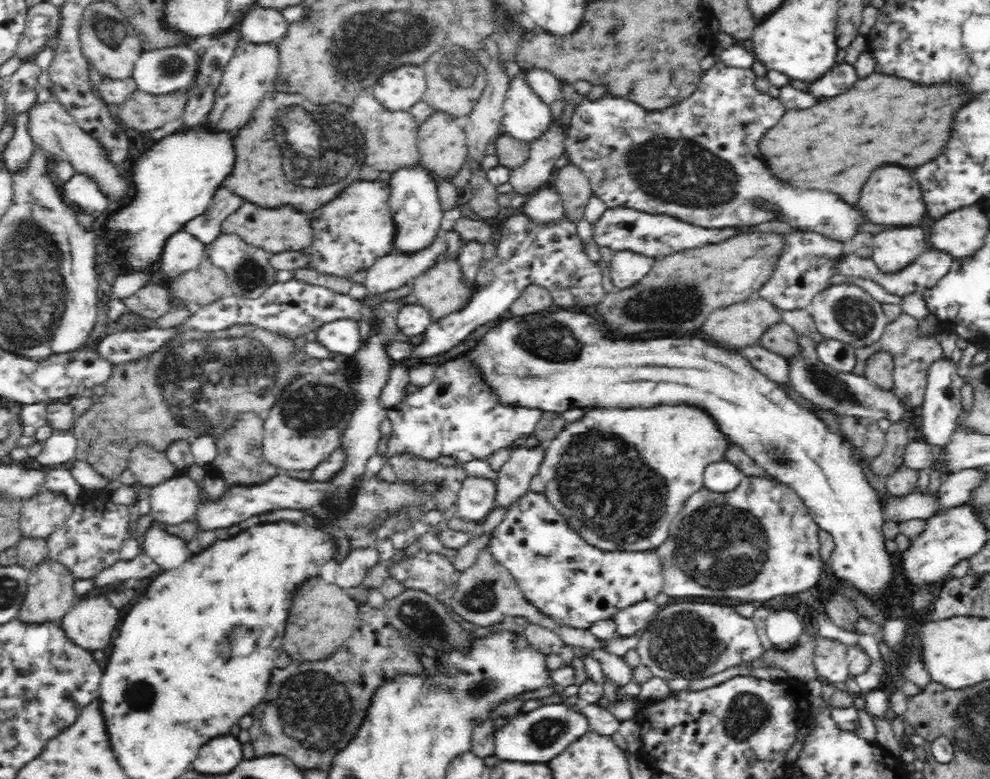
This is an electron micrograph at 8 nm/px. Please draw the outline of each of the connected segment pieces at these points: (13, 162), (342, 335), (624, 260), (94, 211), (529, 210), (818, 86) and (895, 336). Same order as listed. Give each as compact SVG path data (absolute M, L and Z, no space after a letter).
M29 111L17 115L14 134L3 152L3 166L14 174L29 169L33 152L38 149L29 133L28 122L30 122Z
M338 319L316 328L314 341L330 352L338 352L353 357L362 345L359 322L350 319Z
M617 251L610 262L610 276L615 290L635 285L652 270L656 260L632 251Z
M75 172L68 182L63 183L64 192L61 194L64 202L74 209L84 210L90 216L103 216L102 212L112 203L100 192L96 182L86 175Z
M549 185L528 196L521 210L530 221L538 225L556 224L565 218L562 197Z
M838 62L838 66L834 66L834 70L826 72L820 80L812 80L808 82L808 90L814 98L830 98L830 96L838 96L842 92L846 92L856 80L856 70L846 62Z
M903 312L894 321L887 323L882 336L874 344L862 346L862 348L854 347L854 356L856 360L867 361L878 351L890 354L892 361L894 361L892 368L893 393L904 405L916 411L923 402L929 368L934 361L944 358L944 352L938 337L936 335L934 337L922 336L920 334L920 321Z

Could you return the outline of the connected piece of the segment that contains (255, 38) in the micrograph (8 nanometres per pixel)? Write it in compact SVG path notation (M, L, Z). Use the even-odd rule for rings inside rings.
M256 5L245 12L239 26L241 39L258 45L279 42L288 34L288 29L289 23L278 9Z

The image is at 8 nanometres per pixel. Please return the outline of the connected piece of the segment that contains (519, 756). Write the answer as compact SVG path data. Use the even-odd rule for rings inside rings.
M548 700L530 712L520 711L502 728L494 732L493 756L500 760L512 760L512 762L548 762L588 731L586 716L572 711L568 705L564 705L564 701ZM520 720L526 720L526 722L520 722Z

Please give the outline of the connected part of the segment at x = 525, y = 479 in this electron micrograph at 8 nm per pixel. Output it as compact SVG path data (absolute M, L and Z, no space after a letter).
M539 441L536 446L513 446L510 460L500 472L500 480L495 493L498 507L506 507L529 492L531 479L539 474L540 466L546 456L546 442Z

